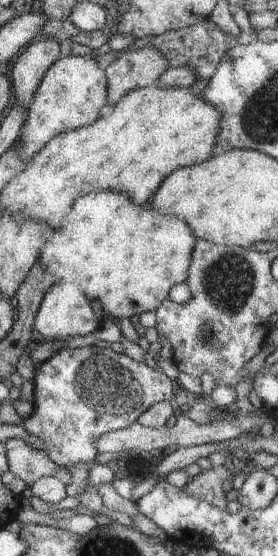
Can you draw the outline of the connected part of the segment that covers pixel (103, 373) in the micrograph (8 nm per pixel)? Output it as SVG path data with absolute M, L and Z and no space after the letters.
M96 345L62 349L51 359L43 361L34 374L32 403L35 412L33 416L24 419L22 426L43 441L55 464L65 468L79 463L93 466L98 454L98 441L103 435L130 427L155 403L172 401L176 389L176 383L152 363L139 363L127 355L115 353L111 348L101 349Z

